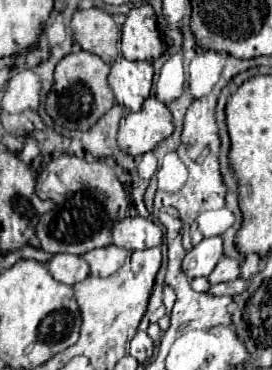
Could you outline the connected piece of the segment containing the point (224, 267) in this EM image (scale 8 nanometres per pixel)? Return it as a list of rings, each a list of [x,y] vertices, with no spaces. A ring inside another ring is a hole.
[[[221,258],[219,264],[215,266],[215,270],[207,276],[209,284],[219,284],[219,282],[227,282],[227,280],[235,280],[239,278],[239,262],[233,258]]]

